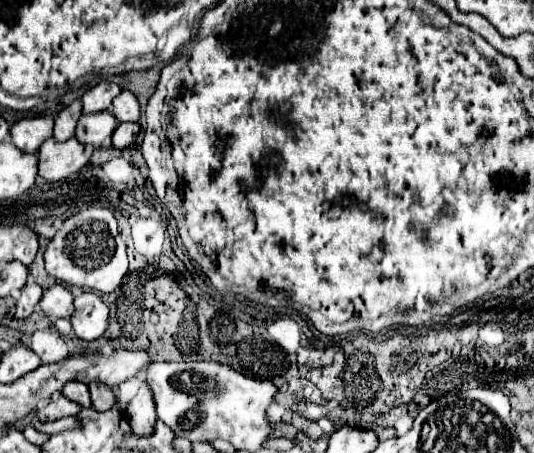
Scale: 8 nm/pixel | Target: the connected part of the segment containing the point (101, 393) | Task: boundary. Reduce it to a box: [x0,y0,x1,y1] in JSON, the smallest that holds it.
[90,383,114,411]

